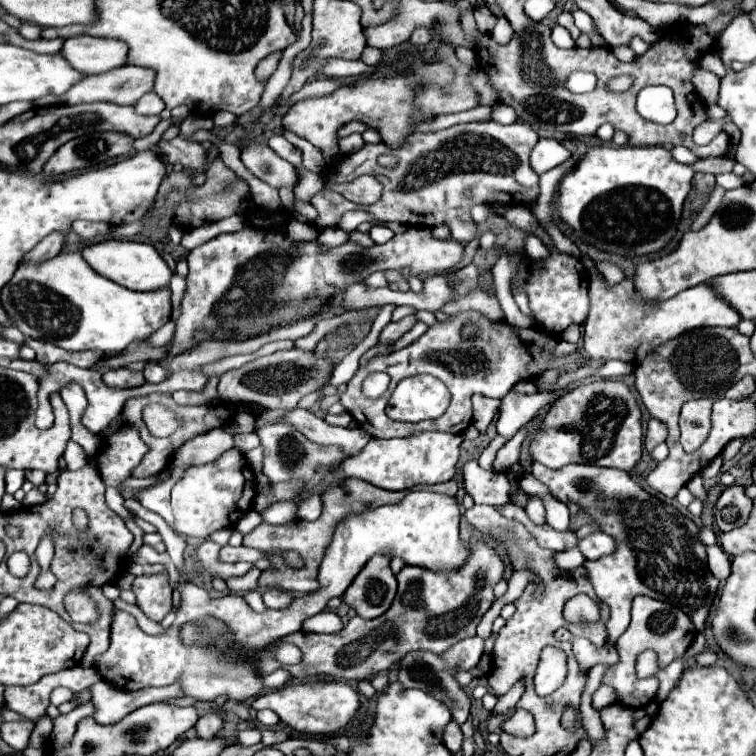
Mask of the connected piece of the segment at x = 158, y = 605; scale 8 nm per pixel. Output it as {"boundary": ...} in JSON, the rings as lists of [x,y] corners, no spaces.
{"boundary":[[[140,575],[132,583],[136,605],[152,621],[162,621],[172,611],[172,587],[168,575]]]}

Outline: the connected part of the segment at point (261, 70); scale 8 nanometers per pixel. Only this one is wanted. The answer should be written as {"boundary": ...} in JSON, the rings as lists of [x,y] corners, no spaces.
{"boundary":[[[274,53],[274,55],[270,55],[270,57],[266,57],[260,65],[258,65],[258,71],[256,71],[256,75],[258,75],[258,79],[268,79],[274,71],[276,71],[276,65],[278,65],[278,59],[280,59],[280,53]]]}

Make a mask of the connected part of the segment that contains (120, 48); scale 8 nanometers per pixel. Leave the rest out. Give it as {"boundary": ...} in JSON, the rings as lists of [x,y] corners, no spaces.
{"boundary":[[[70,37],[62,47],[62,57],[80,73],[104,73],[108,69],[120,67],[126,61],[128,47],[116,39],[98,37]]]}

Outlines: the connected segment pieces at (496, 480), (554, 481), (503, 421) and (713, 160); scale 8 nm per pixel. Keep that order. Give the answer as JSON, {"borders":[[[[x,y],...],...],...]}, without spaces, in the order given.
{"borders":[[[[468,461],[462,467],[464,491],[474,499],[474,503],[484,505],[504,505],[510,501],[510,483],[506,475],[486,471],[478,461]]],[[[532,463],[532,475],[548,485],[550,493],[562,503],[580,503],[584,511],[612,535],[618,543],[616,553],[596,561],[584,561],[590,583],[602,603],[610,607],[608,641],[616,643],[630,623],[630,605],[636,595],[648,595],[658,601],[674,603],[690,615],[698,633],[704,631],[710,605],[718,591],[718,579],[706,567],[706,545],[698,539],[700,527],[676,507],[648,495],[626,471],[566,465],[560,471],[550,471],[540,463]]],[[[510,389],[500,401],[496,429],[504,437],[512,437],[524,423],[528,423],[544,405],[556,401],[560,395],[522,395]]],[[[708,157],[694,163],[694,172],[710,173],[719,175],[722,173],[732,172],[736,164],[734,159],[726,159],[723,157]]]]}

